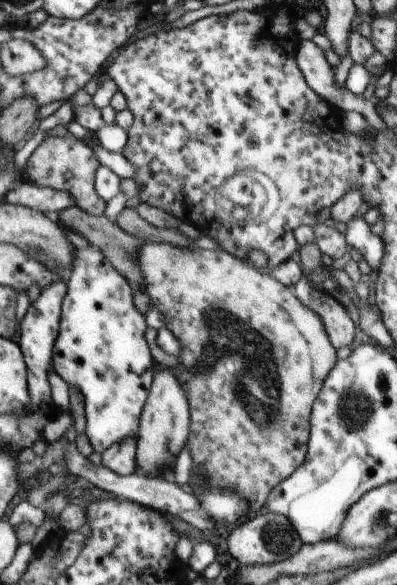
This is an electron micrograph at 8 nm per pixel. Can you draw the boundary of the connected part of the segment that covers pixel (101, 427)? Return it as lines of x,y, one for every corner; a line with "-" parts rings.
63,227
63,229
66,239
70,240
71,246
74,248
74,261
72,257
70,277
66,281
67,290
61,307
58,337
54,344
54,371
63,378
63,381
67,383
69,388
77,387
81,394
83,394
83,402
85,402
85,418
87,418
85,435
89,438
89,443
93,446
94,452
103,454
114,444
119,444
128,438
135,438
138,436
140,416
152,387
152,380
156,371
156,363
150,353
149,345
147,345
147,341
145,340
145,332
148,327
146,318
144,315
139,313
137,307
133,304
133,287
131,287
131,285
111,266
110,262
107,262
107,259
105,259
103,253
98,248
95,248
89,241
87,241
87,239
84,239
80,234
77,234
70,228

